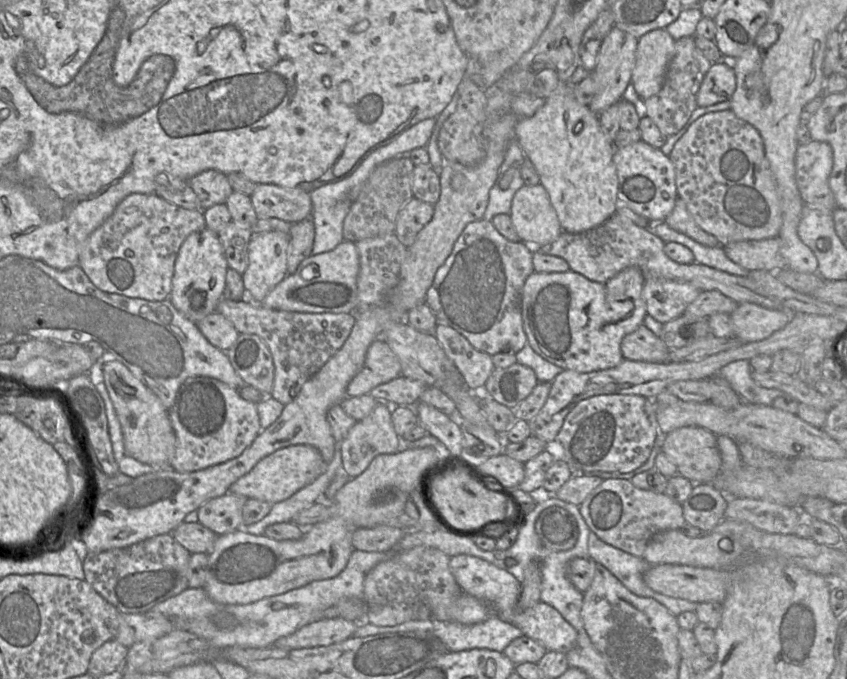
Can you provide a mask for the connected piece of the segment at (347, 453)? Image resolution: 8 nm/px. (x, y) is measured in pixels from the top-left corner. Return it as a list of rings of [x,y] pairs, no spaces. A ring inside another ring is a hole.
[[[378,402],[373,411],[357,421],[349,430],[346,438],[339,444],[342,453],[342,466],[351,478],[361,475],[372,460],[383,454],[396,454],[407,449],[401,437],[397,435],[392,423],[393,407],[385,402]]]

